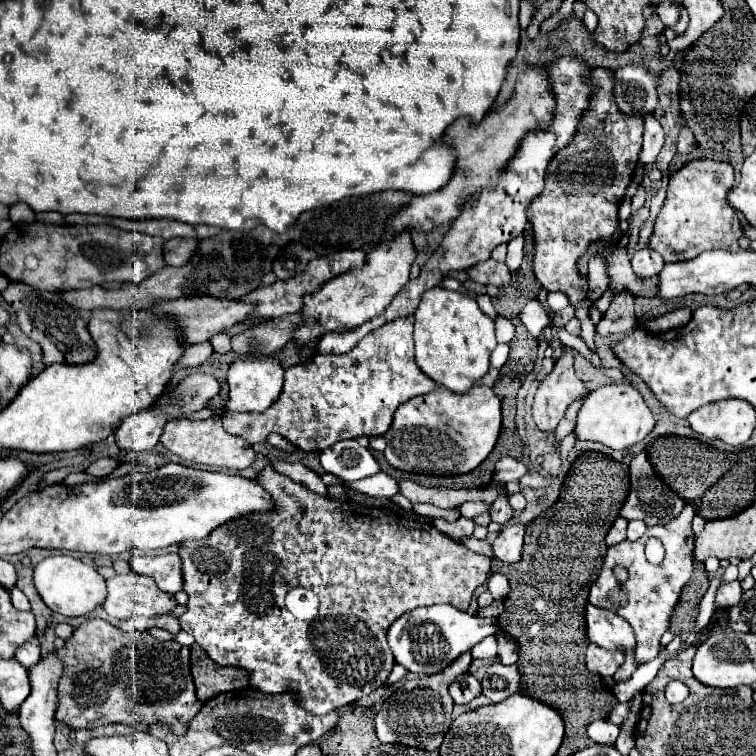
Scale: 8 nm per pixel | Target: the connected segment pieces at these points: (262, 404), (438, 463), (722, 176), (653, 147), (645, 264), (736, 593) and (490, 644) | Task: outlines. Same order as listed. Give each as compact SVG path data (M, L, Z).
M251 357L251 359L237 359L231 363L229 373L227 373L227 383L229 383L229 403L227 403L227 411L265 411L269 409L281 389L283 389L283 381L285 381L285 371L281 367L281 363L273 357Z
M477 385L467 393L451 393L449 389L437 387L433 393L415 397L399 405L393 417L393 425L383 435L387 441L385 459L401 471L423 473L423 475L465 475L479 467L487 455L493 451L501 433L501 399L491 387Z
M693 159L685 167L673 171L669 177L665 203L655 219L651 249L661 253L667 263L695 259L699 253L711 249L739 251L737 241L743 235L743 229L737 211L727 201L733 181L733 165L713 159Z
M653 115L643 117L644 134L639 163L647 165L653 163L665 143L665 133L659 121Z
M641 249L633 255L631 265L633 265L633 271L635 271L637 277L647 279L647 277L653 277L653 275L659 275L659 269L663 269L665 261L655 251Z
M735 579L735 581L727 581L727 583L723 583L723 585L717 589L715 603L717 603L719 607L733 607L733 605L739 603L741 593L743 593L743 589L741 589L741 585L739 585L737 579Z
M485 637L479 645L475 645L475 649L471 651L473 659L485 659L485 657L495 657L497 655L497 637Z

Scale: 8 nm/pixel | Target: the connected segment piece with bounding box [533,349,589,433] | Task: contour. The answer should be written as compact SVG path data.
M573 349L563 351L555 363L555 369L537 387L533 399L533 419L543 433L553 433L565 415L565 409L577 397L585 397L589 393L585 383L575 375L573 357Z

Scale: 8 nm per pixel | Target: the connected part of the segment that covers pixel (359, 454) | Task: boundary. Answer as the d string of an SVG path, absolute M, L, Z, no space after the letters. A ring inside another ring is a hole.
M355 439L337 441L321 453L321 465L327 473L341 481L357 481L379 473L379 463L367 447L361 447Z

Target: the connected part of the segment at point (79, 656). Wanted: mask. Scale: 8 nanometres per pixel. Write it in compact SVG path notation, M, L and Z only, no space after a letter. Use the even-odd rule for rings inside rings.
M89 619L73 637L65 643L65 649L59 649L57 655L65 663L65 671L59 683L59 707L57 721L67 723L71 729L93 729L97 725L109 723L165 723L173 733L187 733L189 721L199 713L201 701L195 695L195 685L189 665L189 647L179 645L177 641L159 641L147 631L125 633L103 619Z

